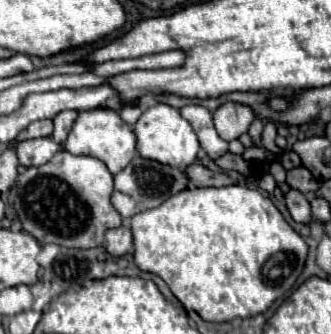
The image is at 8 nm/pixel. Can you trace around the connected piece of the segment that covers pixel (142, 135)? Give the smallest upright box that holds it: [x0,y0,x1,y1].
[134,103,200,167]

